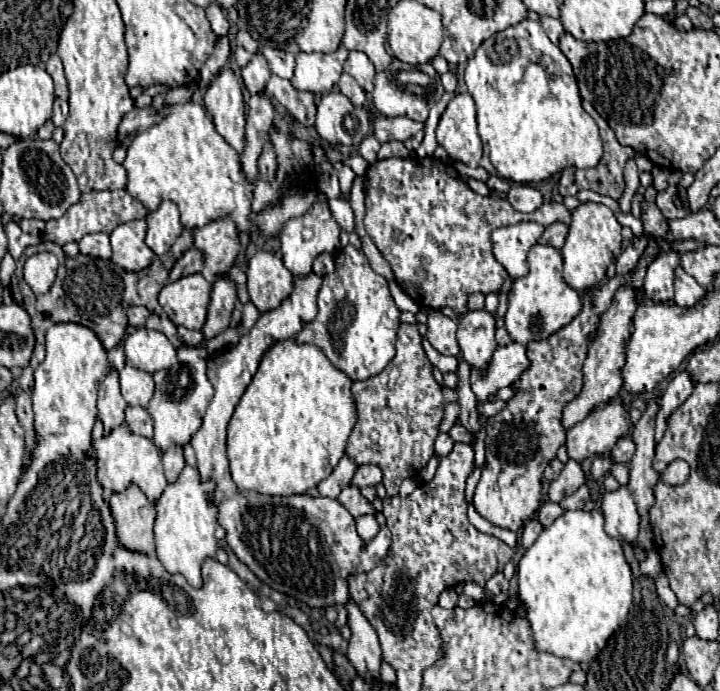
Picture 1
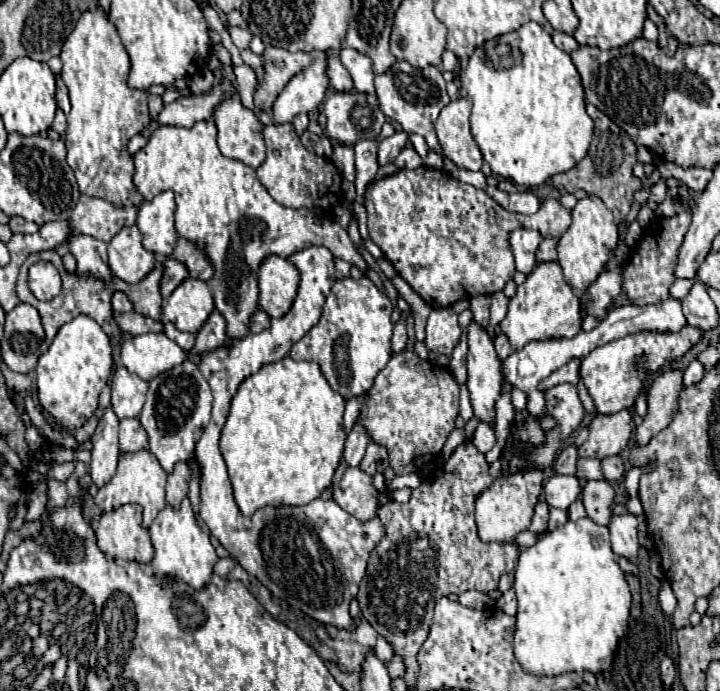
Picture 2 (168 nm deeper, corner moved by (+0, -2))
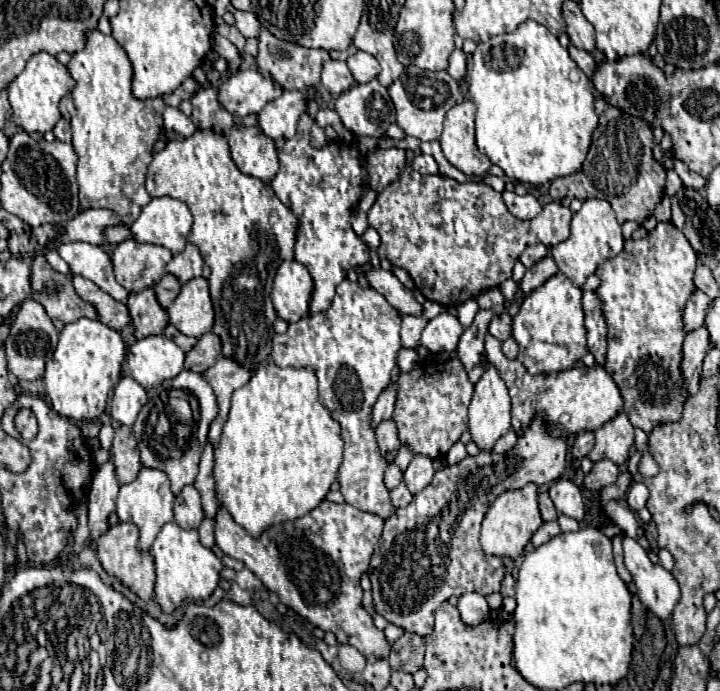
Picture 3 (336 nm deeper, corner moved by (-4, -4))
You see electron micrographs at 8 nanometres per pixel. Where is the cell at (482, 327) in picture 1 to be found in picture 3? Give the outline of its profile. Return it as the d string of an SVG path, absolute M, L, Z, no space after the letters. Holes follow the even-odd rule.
M486 362L486 372L476 384L470 408L468 408L468 430L472 442L490 452L494 440L510 430L510 396L496 368Z

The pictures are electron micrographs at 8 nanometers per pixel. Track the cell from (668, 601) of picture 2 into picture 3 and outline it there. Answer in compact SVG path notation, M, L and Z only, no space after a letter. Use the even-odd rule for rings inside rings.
M624 536L624 562L632 574L642 604L654 616L666 620L680 600L680 588L672 572L654 564L646 550L630 536Z

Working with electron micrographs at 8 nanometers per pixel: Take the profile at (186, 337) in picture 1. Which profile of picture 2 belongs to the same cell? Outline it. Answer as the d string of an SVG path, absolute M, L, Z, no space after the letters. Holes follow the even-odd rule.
M166 326L166 334L184 350L184 352L192 352L192 348L194 348L194 342L196 342L196 338L194 338L194 334L188 334L188 332L180 332L180 330L176 330L174 326Z

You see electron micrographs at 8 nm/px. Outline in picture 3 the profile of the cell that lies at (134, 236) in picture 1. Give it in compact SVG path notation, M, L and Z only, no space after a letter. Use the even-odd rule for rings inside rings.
M128 238L112 252L116 280L130 294L154 288L158 280L162 280L162 276L166 274L166 264L170 256L172 254L160 246L140 244Z

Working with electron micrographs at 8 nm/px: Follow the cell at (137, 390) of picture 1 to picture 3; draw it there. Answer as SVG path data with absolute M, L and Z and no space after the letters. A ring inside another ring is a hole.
M124 376L114 388L110 402L110 414L118 424L132 426L140 408L146 404L146 390L130 376Z

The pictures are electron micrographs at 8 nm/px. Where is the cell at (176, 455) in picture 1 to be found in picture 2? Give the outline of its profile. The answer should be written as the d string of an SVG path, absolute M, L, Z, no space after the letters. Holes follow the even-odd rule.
M178 462L178 466L174 466L174 470L168 474L166 502L178 508L182 498L188 494L188 482L190 482L190 468L186 466L186 462Z

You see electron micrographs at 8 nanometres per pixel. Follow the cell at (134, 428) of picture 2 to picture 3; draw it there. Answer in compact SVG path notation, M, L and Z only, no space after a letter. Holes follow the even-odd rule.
M118 426L112 452L114 452L114 466L116 466L116 476L118 476L120 486L130 484L130 480L136 480L142 464L140 464L136 438L130 426Z

